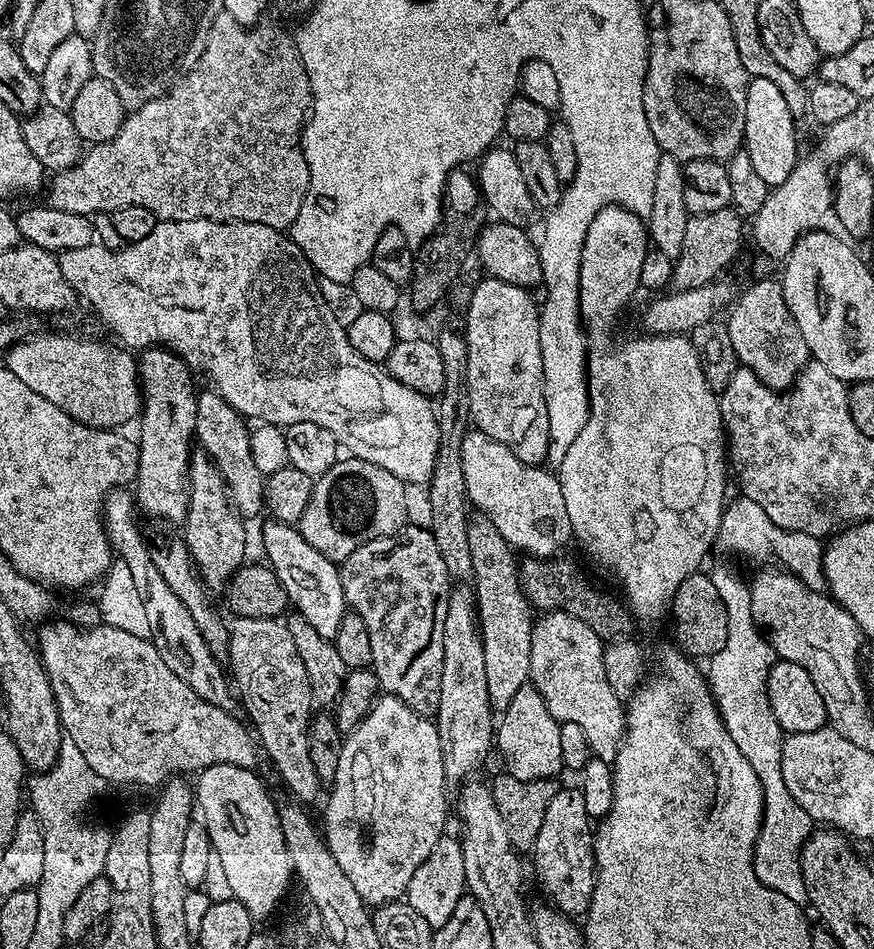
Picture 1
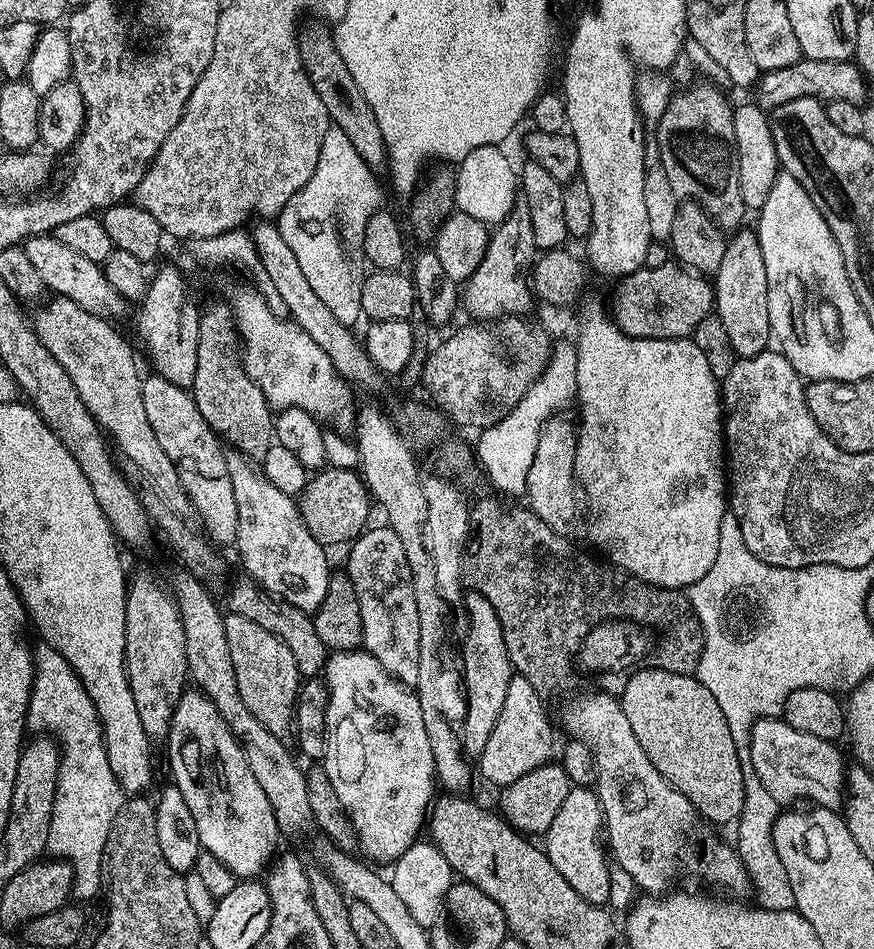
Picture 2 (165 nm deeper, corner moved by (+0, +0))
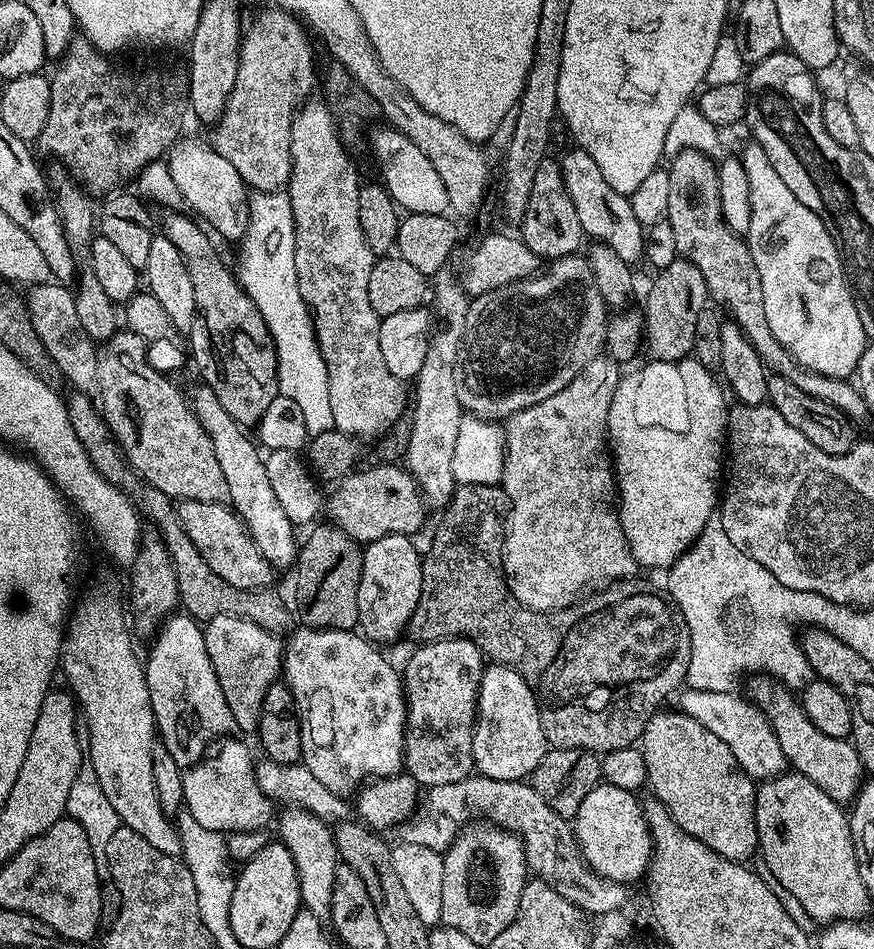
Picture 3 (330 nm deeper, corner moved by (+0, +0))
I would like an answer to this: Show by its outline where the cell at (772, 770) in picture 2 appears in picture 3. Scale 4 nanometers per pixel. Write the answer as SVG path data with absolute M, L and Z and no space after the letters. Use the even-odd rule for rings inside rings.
M688 688L679 693L678 708L690 718L702 722L702 726L706 726L710 734L722 738L722 742L730 746L730 754L734 754L738 766L742 766L744 773L751 776L753 781L771 780L772 777L781 775L786 768L782 746L778 746L778 734L774 734L770 722L755 704L736 695L735 691L707 692Z

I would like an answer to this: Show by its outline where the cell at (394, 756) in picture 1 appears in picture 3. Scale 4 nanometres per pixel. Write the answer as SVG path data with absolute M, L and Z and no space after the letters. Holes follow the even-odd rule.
M301 627L299 631L300 633L292 641L287 641L282 676L288 687L292 690L292 697L296 703L296 711L300 713L302 750L304 751L302 763L304 767L310 770L310 774L314 774L314 778L318 778L318 782L322 782L322 786L326 786L326 790L335 792L341 798L347 798L348 795L351 797L365 782L371 782L385 776L397 775L404 766L404 730L408 723L408 701L404 698L404 686L398 668L395 668L380 653L383 651L377 645L361 635L359 631L353 630L347 632L346 630L306 627Z

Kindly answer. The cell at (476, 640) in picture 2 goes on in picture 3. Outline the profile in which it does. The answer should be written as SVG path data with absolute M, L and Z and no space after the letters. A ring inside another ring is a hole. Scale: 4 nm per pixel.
M451 636L448 640L430 640L420 648L402 668L404 698L408 701L408 723L404 730L403 771L416 779L425 789L446 786L473 775L472 739L476 725L476 699L486 667L486 657L479 646L465 636Z

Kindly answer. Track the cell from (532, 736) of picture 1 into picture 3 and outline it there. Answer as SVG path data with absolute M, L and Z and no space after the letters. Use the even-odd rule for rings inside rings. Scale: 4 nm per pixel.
M489 663L482 674L476 699L476 725L472 739L475 771L495 780L524 780L535 772L549 748L532 687L506 665Z

